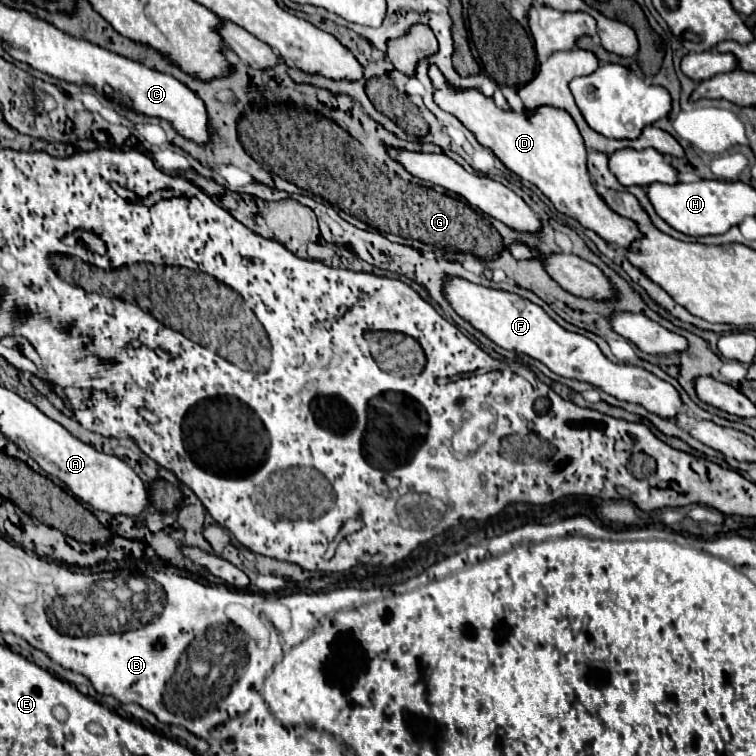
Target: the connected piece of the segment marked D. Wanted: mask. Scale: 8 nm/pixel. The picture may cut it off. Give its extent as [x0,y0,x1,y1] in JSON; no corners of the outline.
[427,65,641,249]

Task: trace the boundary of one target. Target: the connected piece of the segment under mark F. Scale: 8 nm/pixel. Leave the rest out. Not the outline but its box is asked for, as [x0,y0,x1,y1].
[445,279,683,421]

